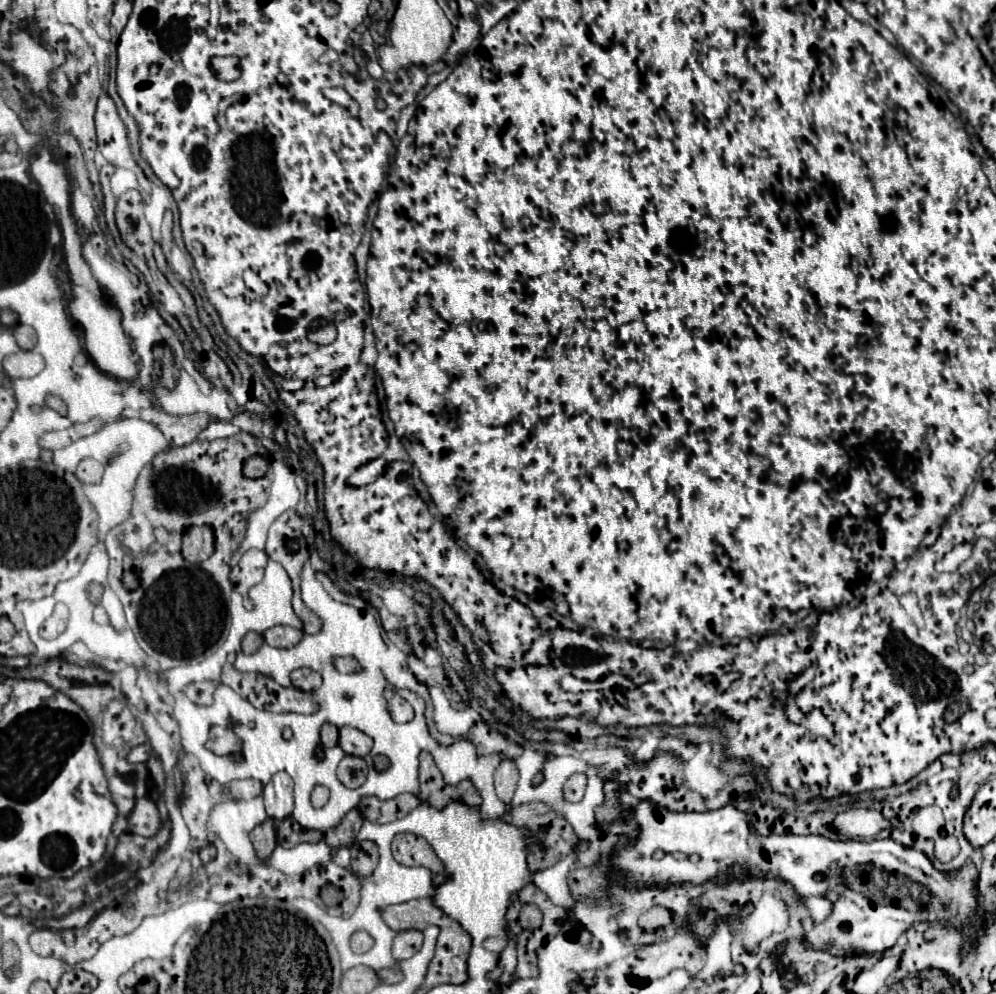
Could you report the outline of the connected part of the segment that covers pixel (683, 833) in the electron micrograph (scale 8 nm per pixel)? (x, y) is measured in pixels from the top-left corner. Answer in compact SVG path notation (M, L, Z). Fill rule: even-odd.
M636 802L630 806L634 812L634 820L642 828L638 840L626 848L620 850L614 856L616 868L628 876L628 882L636 886L648 886L648 884L702 884L706 880L716 880L722 872L734 868L746 868L756 870L758 874L772 874L782 880L788 880L794 884L794 890L798 896L806 898L812 894L824 894L834 902L834 912L820 924L814 924L814 928L806 934L806 942L814 948L826 948L826 942L830 942L836 950L846 948L848 944L856 944L864 952L884 952L886 948L894 946L898 936L902 936L910 924L920 920L942 920L954 926L960 926L968 922L972 914L978 910L978 902L974 896L976 886L976 870L972 866L964 866L960 872L952 876L944 876L938 872L932 862L914 848L904 848L902 844L894 840L872 840L872 842L856 842L856 840L828 840L824 836L760 836L750 822L746 820L746 814L736 810L734 804L722 806L712 812L668 812L666 808L656 808L652 802ZM860 866L872 866L872 872L878 872L878 878L872 874L872 898L866 898L866 892L862 890L862 878L858 874ZM876 916L886 916L886 926L876 922Z

